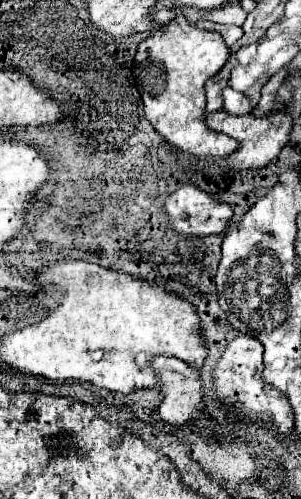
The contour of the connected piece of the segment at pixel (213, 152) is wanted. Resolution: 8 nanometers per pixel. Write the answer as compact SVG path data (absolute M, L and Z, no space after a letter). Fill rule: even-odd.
M175 16L163 30L143 40L133 62L133 78L145 104L145 118L175 148L197 158L219 158L237 150L233 138L211 132L205 126L205 92L203 84L223 68L229 58L221 34L199 30L183 16Z

